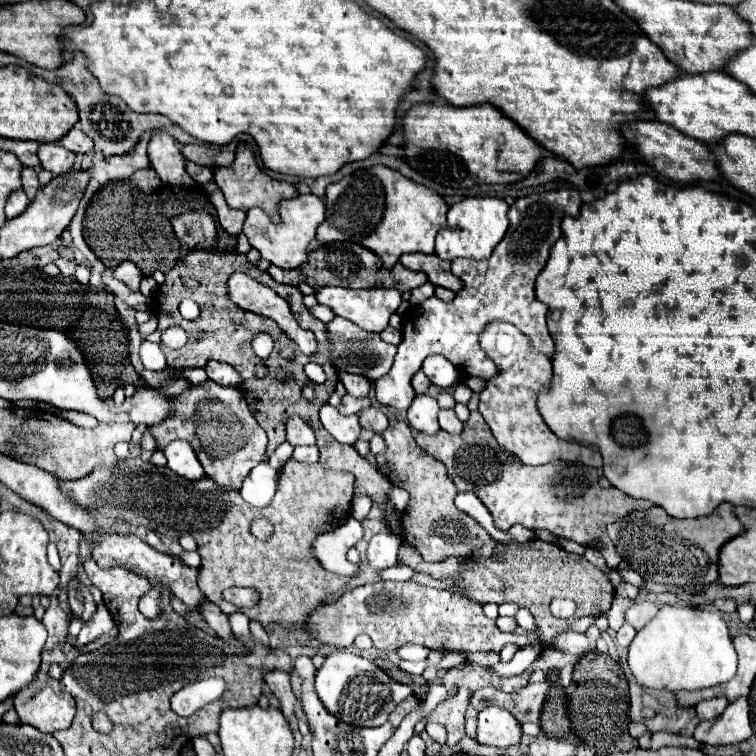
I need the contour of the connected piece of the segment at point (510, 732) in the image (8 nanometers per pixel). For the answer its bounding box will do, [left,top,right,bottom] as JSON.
[475,706,523,748]

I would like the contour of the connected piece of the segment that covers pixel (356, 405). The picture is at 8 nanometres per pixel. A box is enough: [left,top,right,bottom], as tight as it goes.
[339,394,371,414]

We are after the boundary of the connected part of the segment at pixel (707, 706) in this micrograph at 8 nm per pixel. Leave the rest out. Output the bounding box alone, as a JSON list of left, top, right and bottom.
[695,698,727,720]

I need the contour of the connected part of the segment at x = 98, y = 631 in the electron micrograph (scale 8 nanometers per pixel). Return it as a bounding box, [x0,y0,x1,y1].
[75,604,115,648]

